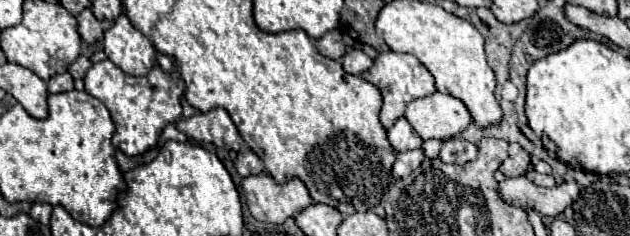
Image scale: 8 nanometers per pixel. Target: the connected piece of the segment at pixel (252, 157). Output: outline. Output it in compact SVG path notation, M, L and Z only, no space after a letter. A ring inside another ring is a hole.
M241 149L241 153L237 153L235 167L237 167L241 177L259 175L263 171L263 161L251 149Z

